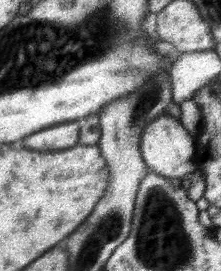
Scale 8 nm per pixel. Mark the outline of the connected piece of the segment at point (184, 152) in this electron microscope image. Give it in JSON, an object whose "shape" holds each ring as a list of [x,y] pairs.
{"shape":[[[167,113],[152,120],[144,129],[141,149],[143,160],[152,168],[154,173],[167,178],[182,179],[199,169],[198,144],[194,134],[191,134],[182,124],[181,120],[173,118]]]}

